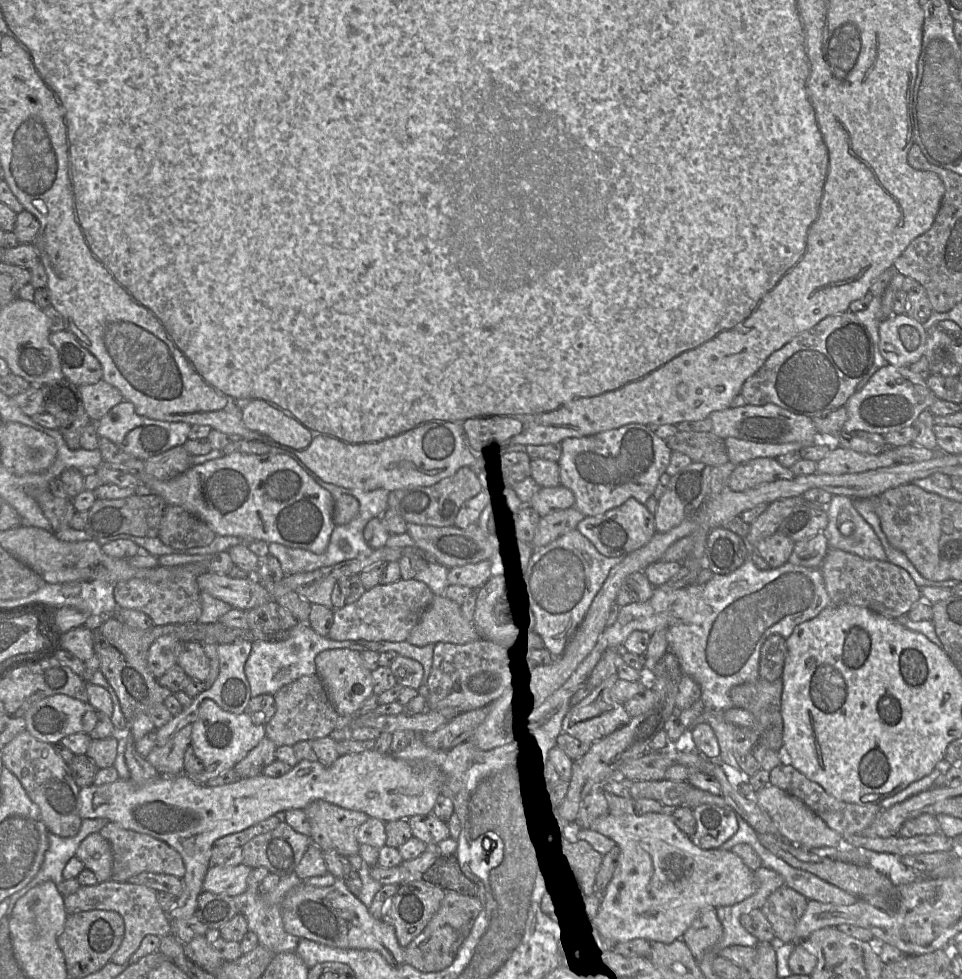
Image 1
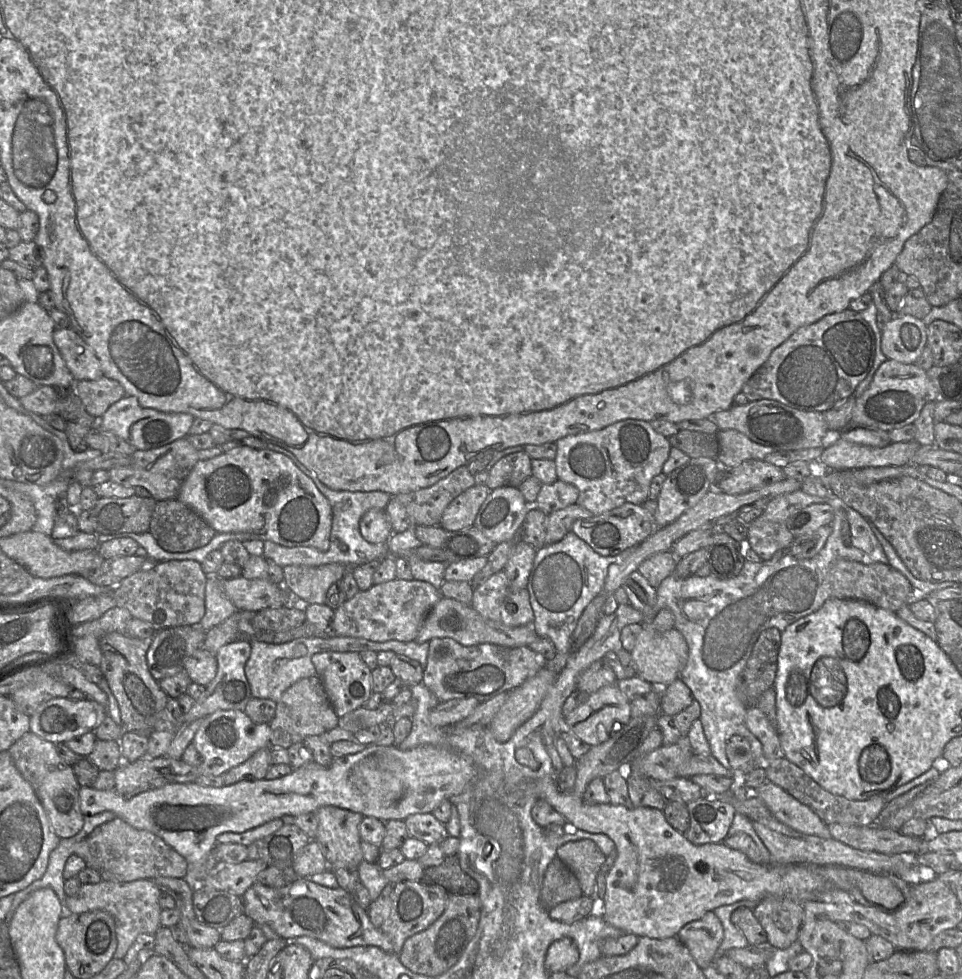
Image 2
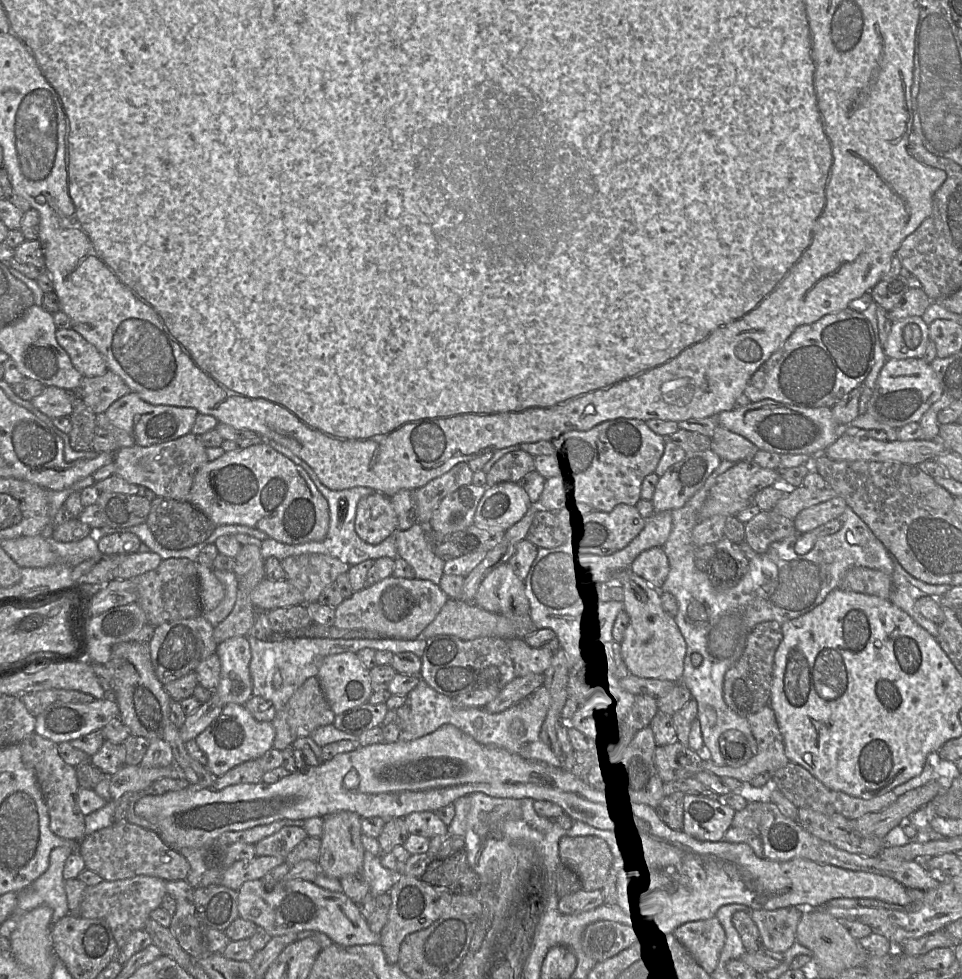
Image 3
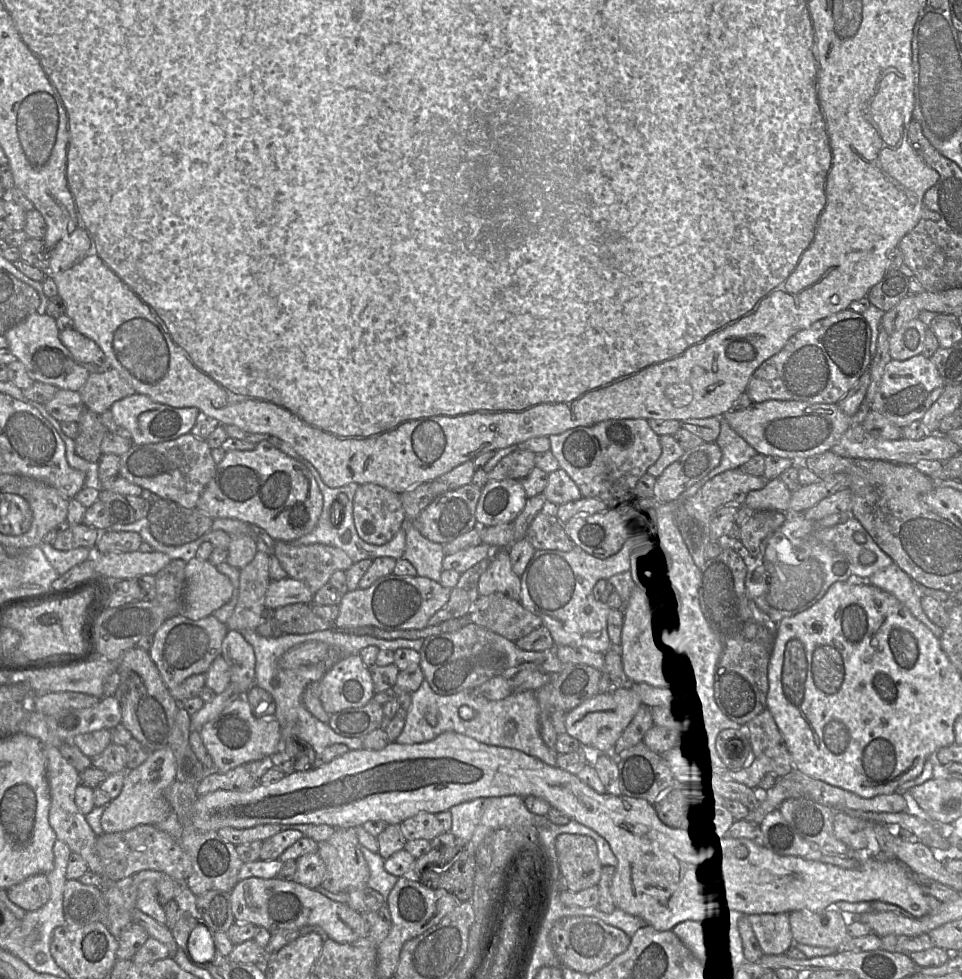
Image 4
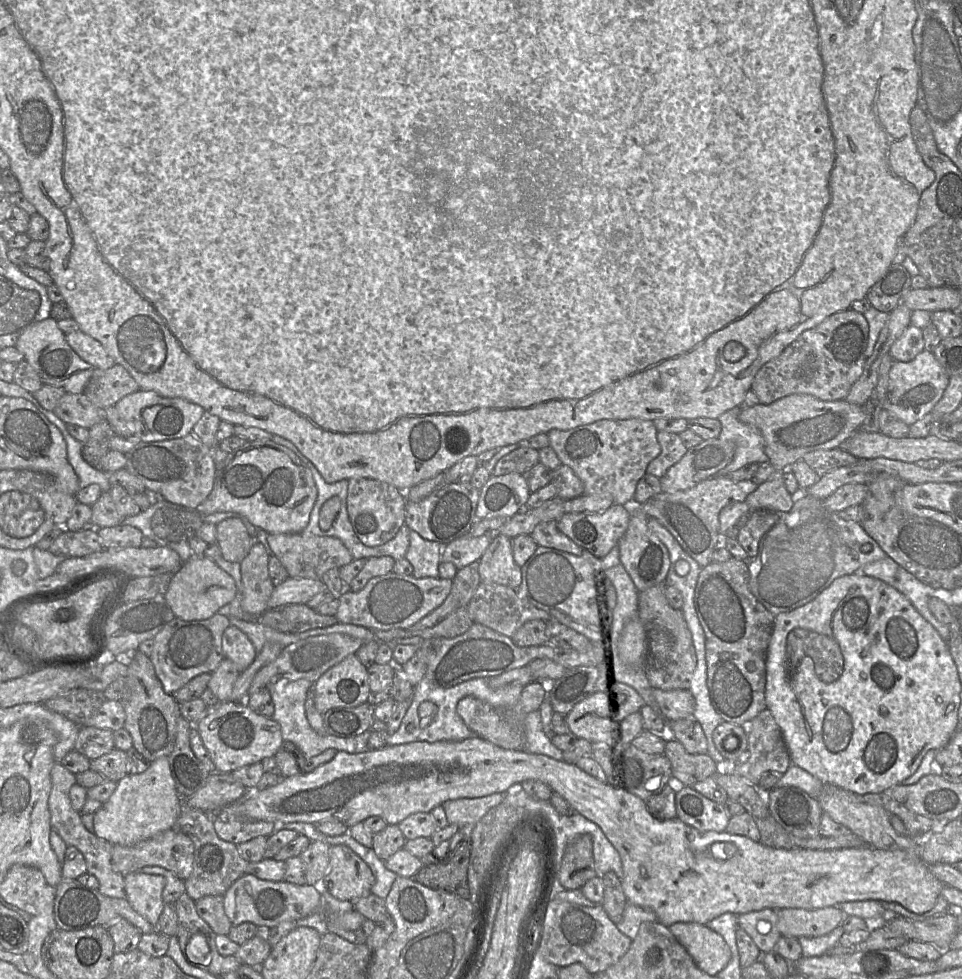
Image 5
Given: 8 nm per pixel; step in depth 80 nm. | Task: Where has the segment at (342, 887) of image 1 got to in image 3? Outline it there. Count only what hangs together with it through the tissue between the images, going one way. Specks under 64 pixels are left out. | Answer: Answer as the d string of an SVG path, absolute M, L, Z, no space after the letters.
M257 879L243 883L237 893L239 917L265 929L272 937L318 931L341 947L380 942L380 934L370 930L369 923L361 915L357 904L343 891L333 892L301 879L282 880L271 890L267 890L262 880Z

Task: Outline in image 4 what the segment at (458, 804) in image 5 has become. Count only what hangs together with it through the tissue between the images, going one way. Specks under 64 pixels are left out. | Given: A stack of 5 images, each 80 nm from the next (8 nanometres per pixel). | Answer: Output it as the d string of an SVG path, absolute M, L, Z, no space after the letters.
M477 798L452 807L451 833L461 844L469 842L480 821L485 798Z

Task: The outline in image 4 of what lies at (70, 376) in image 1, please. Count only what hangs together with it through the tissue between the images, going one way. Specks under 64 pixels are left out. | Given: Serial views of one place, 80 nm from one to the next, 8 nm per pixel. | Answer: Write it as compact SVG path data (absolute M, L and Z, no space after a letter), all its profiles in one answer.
M62 330L59 338L75 361L85 367L90 374L104 372L111 368L110 362L98 344L77 330Z

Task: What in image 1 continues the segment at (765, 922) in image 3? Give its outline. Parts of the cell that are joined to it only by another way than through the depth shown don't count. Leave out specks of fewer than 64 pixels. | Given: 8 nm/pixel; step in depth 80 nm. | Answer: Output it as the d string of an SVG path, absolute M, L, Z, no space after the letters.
M785 885L768 896L760 910L771 924L775 942L795 943L795 928L807 901L803 895Z

